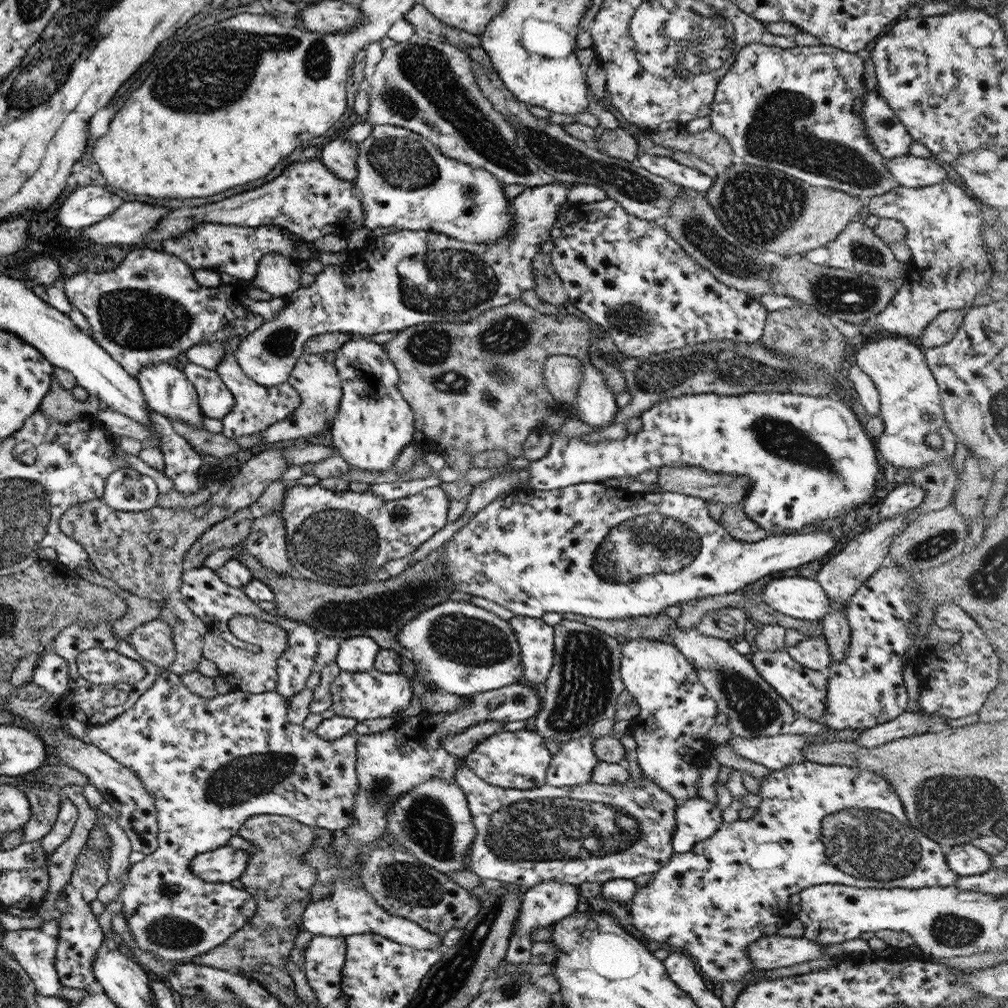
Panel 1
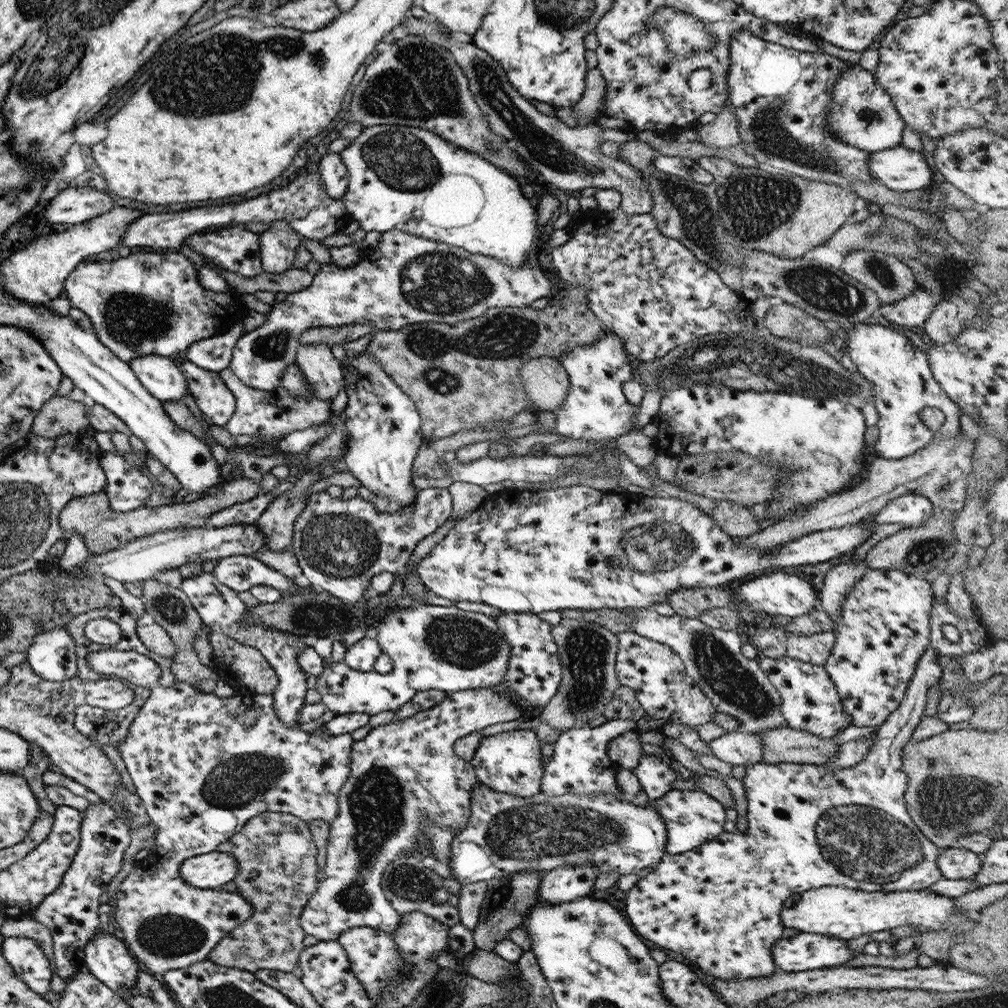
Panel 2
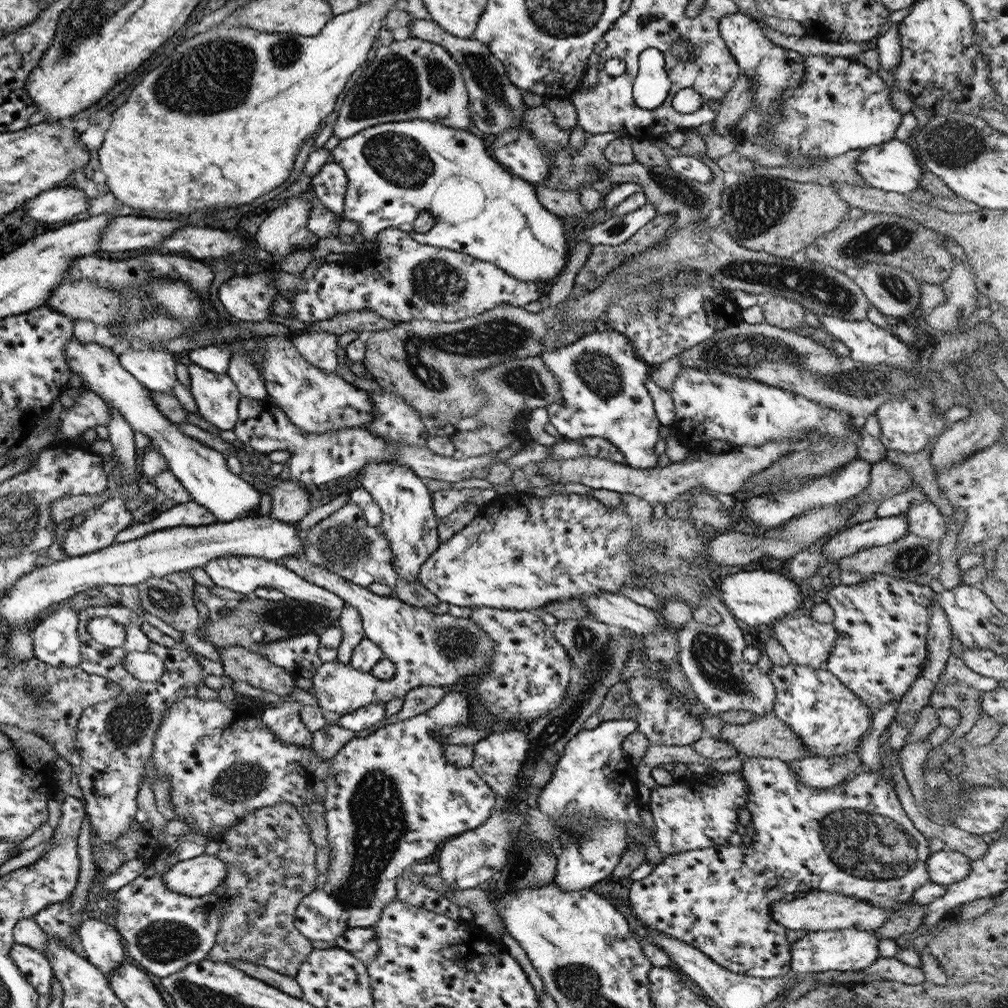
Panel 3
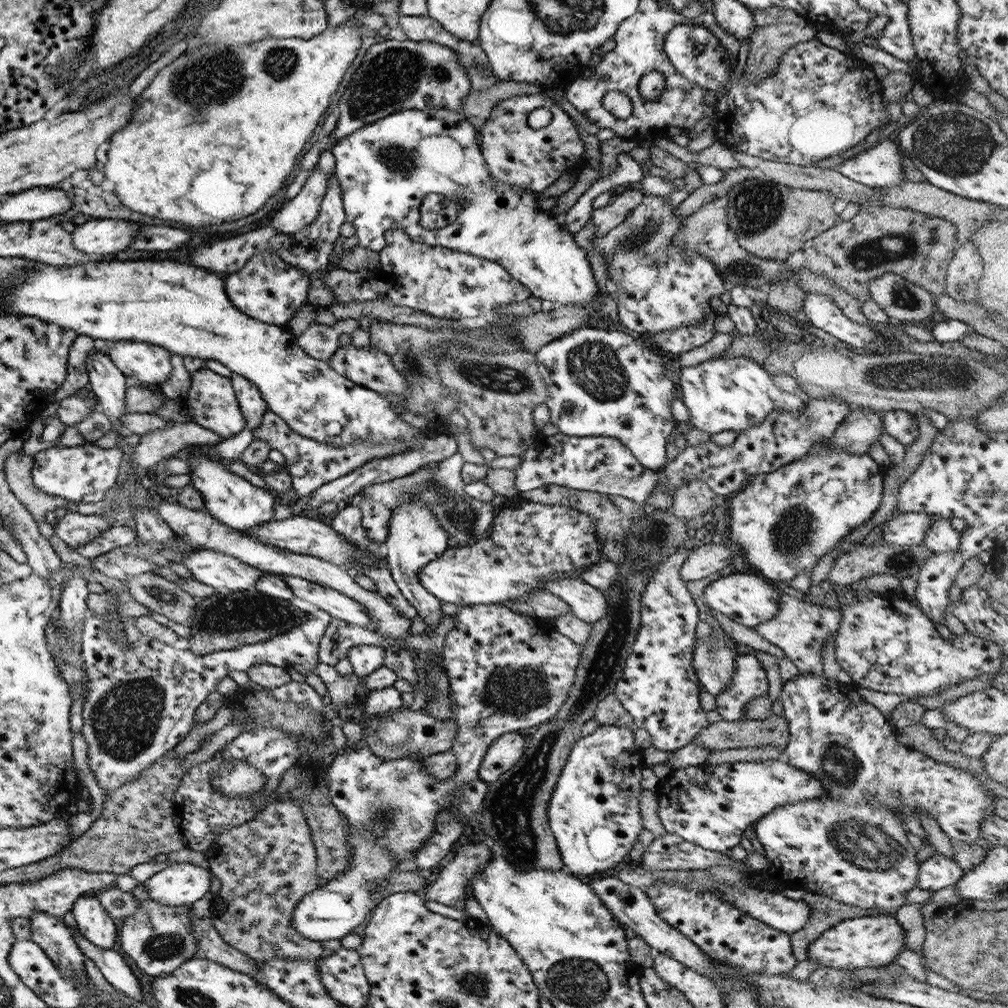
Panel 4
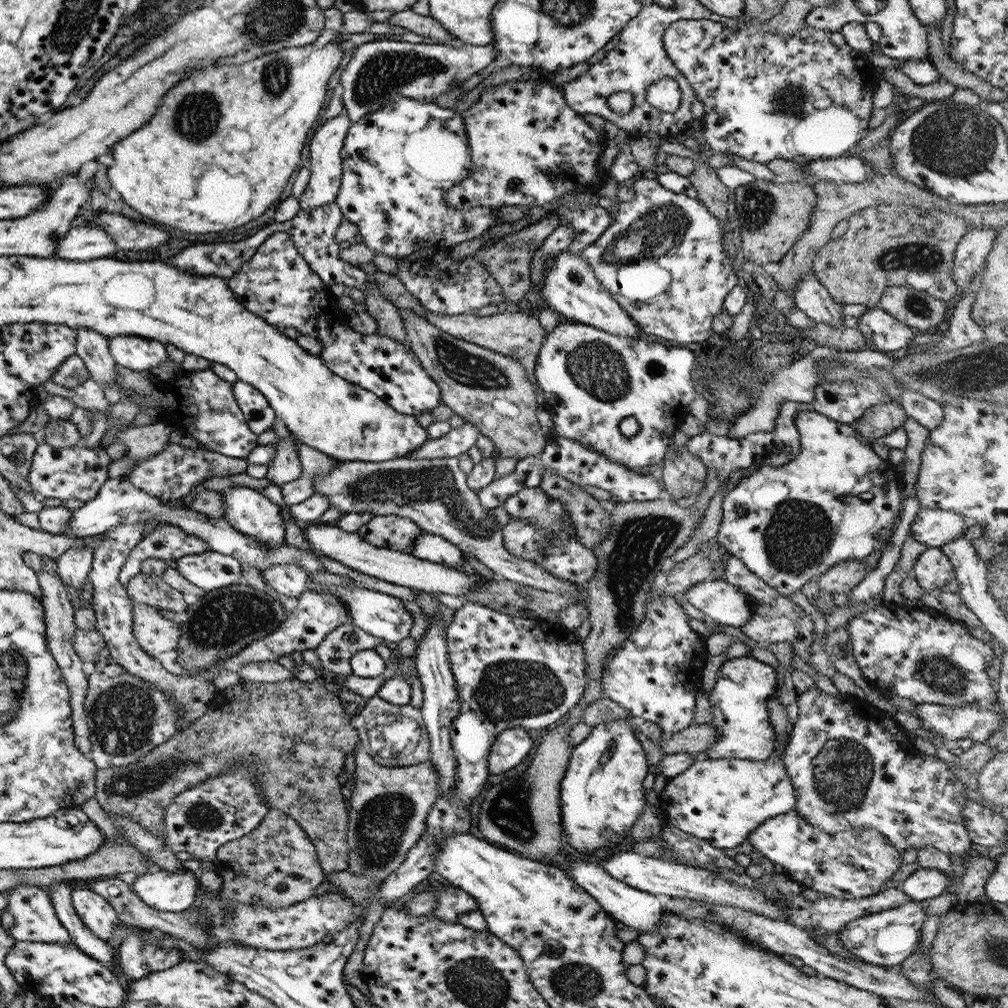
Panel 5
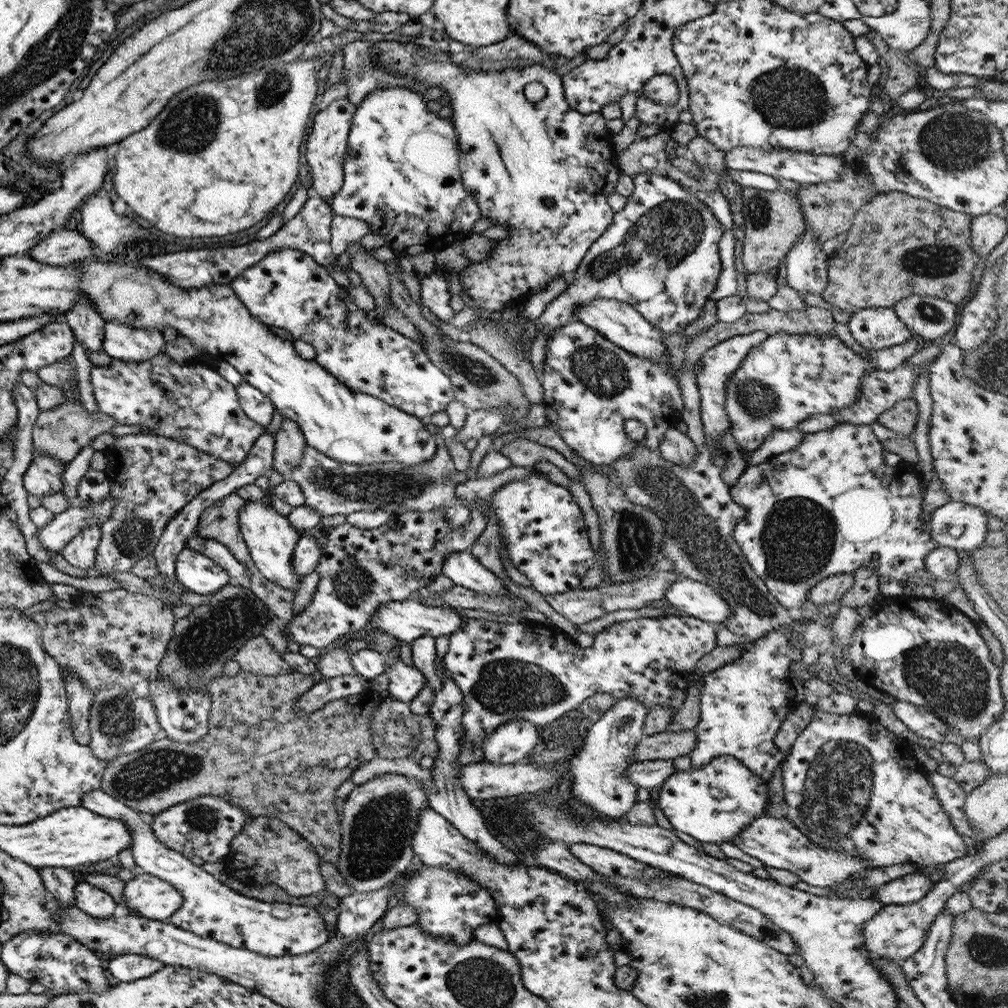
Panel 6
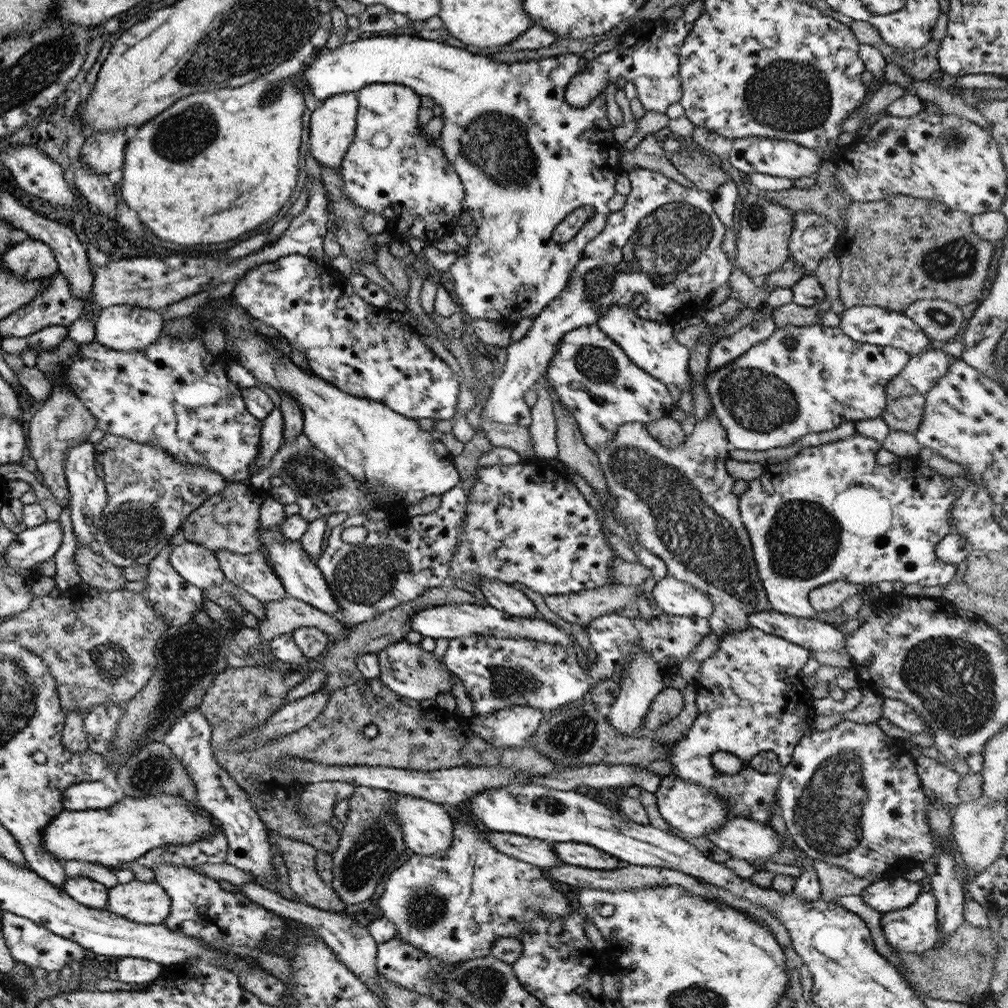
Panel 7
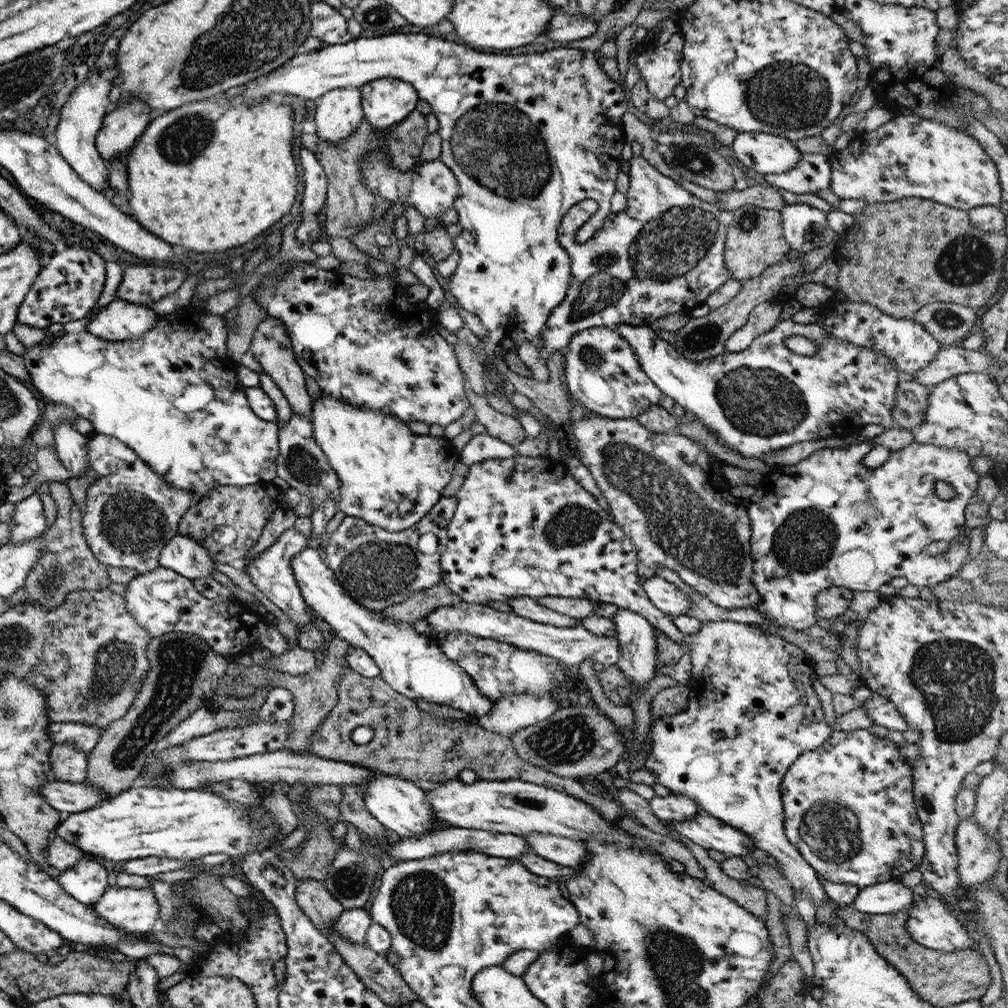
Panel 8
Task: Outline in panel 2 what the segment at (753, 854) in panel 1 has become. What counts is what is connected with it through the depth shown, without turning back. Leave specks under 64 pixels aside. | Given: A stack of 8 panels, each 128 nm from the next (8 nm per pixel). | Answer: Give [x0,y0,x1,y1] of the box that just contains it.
[625,646,942,979]

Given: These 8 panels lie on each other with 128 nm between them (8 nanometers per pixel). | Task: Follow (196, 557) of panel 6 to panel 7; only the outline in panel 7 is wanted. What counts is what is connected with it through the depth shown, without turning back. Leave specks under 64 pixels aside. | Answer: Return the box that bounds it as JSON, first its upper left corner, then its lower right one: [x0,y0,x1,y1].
[169,540,224,592]

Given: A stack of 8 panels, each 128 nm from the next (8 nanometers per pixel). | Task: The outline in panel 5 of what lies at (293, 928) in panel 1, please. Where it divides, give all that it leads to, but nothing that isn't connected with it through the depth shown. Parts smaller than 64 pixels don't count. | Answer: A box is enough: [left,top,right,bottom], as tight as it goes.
[213,808,326,909]

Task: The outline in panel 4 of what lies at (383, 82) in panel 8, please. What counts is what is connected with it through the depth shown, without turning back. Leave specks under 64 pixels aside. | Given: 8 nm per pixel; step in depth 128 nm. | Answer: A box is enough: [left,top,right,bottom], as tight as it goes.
[331,106,599,308]

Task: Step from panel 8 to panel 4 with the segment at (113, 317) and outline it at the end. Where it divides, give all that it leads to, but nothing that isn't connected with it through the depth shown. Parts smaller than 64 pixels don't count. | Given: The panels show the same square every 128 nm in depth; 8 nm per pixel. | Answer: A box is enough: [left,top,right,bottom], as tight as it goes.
[108,340,171,386]

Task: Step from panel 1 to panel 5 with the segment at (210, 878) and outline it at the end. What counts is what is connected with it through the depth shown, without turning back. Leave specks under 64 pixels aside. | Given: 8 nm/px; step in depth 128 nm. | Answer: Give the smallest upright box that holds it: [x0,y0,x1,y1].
[132,870,197,912]

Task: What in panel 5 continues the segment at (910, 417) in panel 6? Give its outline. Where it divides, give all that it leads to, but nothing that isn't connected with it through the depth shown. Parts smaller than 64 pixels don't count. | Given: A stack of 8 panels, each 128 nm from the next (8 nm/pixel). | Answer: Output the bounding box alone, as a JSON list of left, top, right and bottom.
[852,401,907,442]

